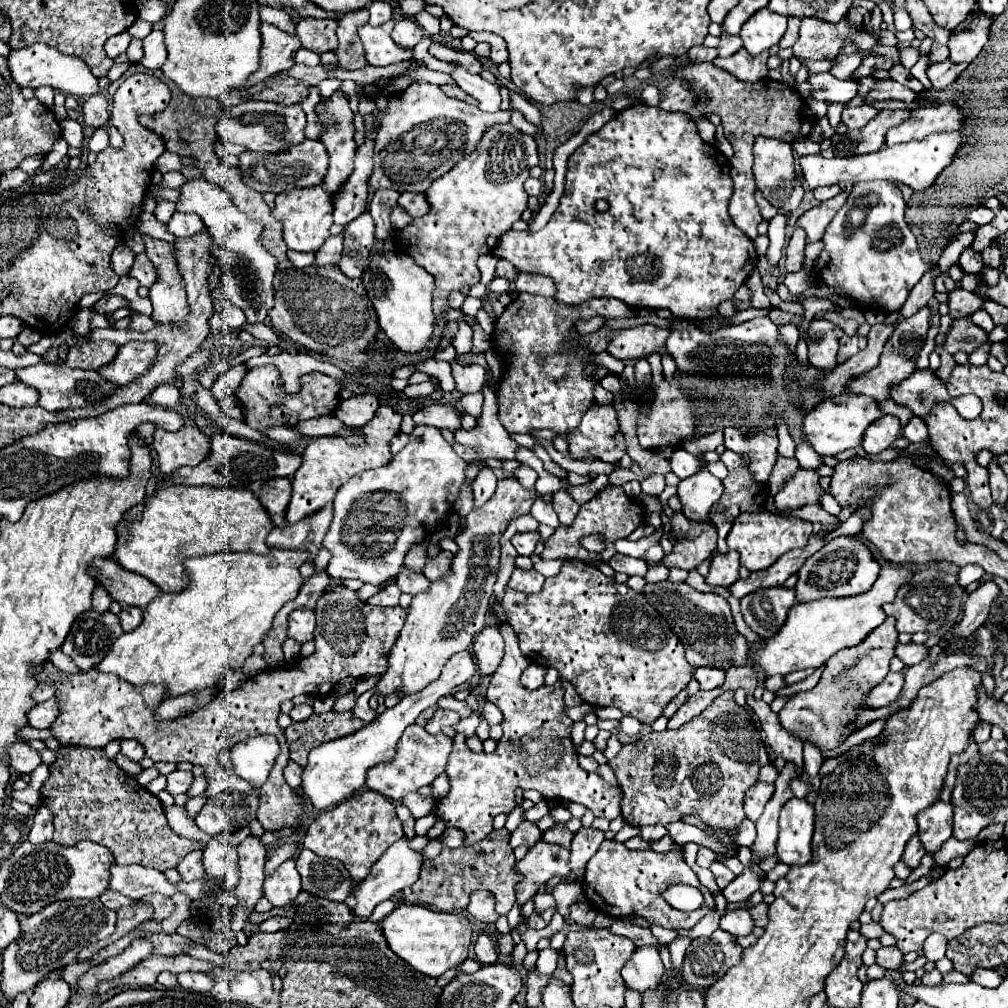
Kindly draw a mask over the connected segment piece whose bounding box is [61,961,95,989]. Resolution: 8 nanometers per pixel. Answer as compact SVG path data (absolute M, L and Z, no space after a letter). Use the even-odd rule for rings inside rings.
M73 963L73 965L67 965L65 969L63 969L63 973L61 973L61 977L71 985L71 989L75 989L77 987L77 979L89 969L89 967L93 967L95 963Z

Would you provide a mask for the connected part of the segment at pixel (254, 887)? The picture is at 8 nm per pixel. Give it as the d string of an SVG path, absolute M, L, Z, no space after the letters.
M249 835L239 851L239 875L241 881L235 889L235 895L239 899L237 907L231 909L231 929L241 931L243 923L249 919L251 911L255 909L255 903L259 897L263 897L263 865L267 861L267 849L261 843L259 837Z

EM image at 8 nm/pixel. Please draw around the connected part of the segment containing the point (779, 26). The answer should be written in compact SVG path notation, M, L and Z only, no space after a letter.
M759 9L755 15L747 19L747 23L741 27L741 39L743 47L749 51L749 55L759 55L761 51L777 45L787 29L787 17L765 9Z

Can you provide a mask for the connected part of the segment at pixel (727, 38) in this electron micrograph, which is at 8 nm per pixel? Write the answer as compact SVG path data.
M721 33L721 43L719 43L719 47L717 47L717 51L719 51L719 57L729 57L729 55L733 55L733 53L737 53L741 49L741 39L739 37L733 37L733 35L729 35L729 33Z

